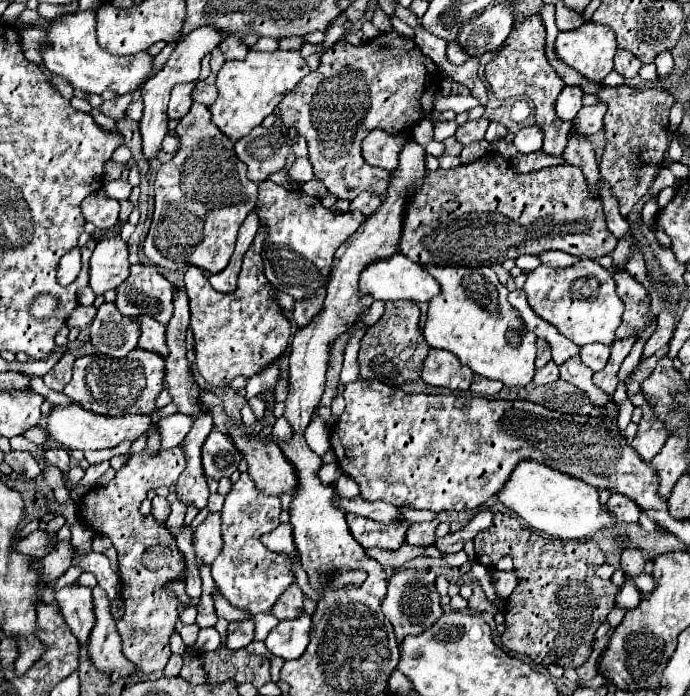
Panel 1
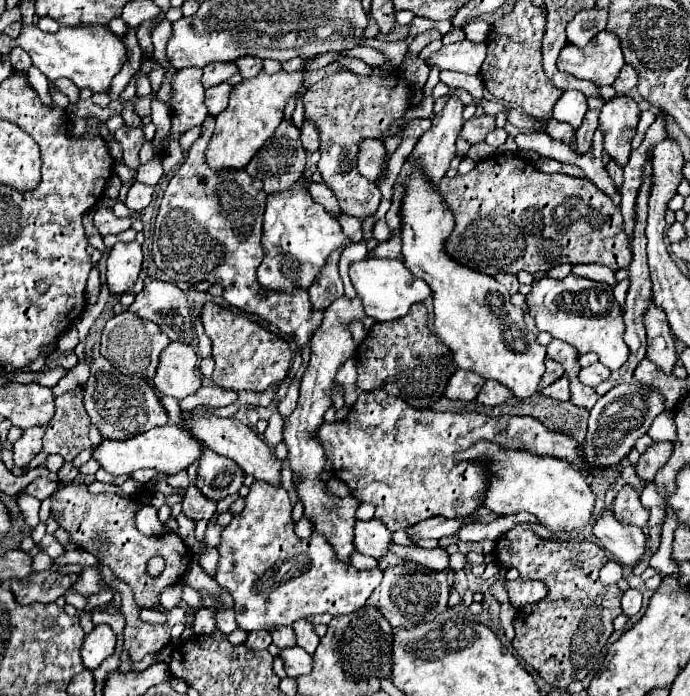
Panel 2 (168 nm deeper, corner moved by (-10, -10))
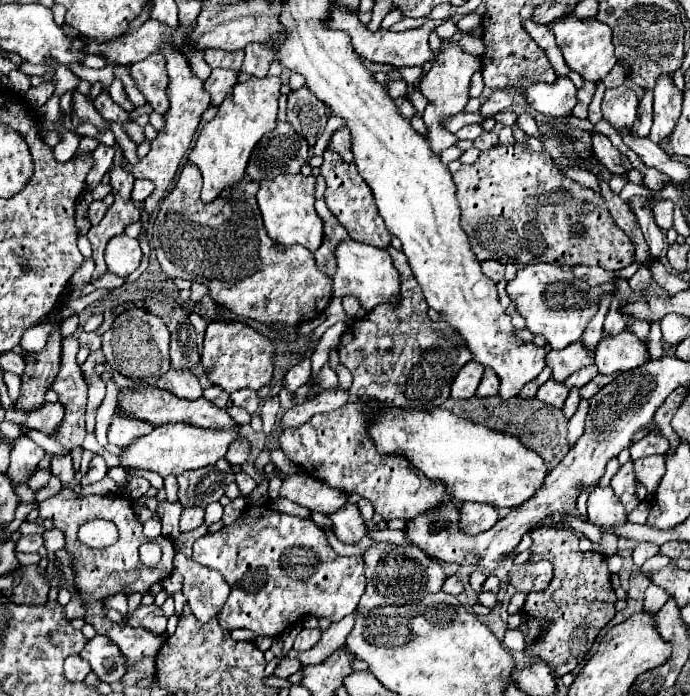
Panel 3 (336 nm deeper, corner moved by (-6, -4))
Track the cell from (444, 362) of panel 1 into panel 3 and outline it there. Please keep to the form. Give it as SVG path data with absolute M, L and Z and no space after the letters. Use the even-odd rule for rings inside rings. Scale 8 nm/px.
M475 360L467 362L451 386L451 396L461 398L461 400L473 398L477 392L477 386L481 382L481 374L483 374L483 366L479 362L475 362Z

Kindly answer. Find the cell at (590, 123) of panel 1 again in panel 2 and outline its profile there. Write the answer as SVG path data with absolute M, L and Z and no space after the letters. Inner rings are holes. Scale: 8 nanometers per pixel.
M617 96L605 102L599 114L599 128L603 132L605 152L621 166L627 164L631 154L631 140L639 122L639 108L627 96Z

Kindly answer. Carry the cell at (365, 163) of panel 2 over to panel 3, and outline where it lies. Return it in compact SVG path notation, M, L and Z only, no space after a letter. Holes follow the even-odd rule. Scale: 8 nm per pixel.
M339 128L337 132L333 132L331 140L329 140L329 150L337 152L345 162L353 162L353 156L351 156L351 142L349 142L349 136L347 136L347 130L345 128Z

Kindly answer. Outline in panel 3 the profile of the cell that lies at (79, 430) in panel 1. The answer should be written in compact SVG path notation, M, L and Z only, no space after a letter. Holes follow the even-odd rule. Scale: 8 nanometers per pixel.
M165 424L155 428L151 434L135 440L131 448L125 448L121 454L121 464L145 468L145 470L157 472L163 478L169 474L179 476L185 470L197 470L225 458L227 448L231 446L231 442L235 442L237 434L239 434L239 428L209 430L209 428L199 428L191 424Z

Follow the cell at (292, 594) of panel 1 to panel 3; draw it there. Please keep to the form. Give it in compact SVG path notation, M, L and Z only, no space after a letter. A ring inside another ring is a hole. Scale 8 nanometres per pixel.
M301 630L301 632L297 634L297 638L295 638L293 648L295 648L297 652L305 652L305 650L313 648L315 642L319 642L319 636L321 636L319 630Z

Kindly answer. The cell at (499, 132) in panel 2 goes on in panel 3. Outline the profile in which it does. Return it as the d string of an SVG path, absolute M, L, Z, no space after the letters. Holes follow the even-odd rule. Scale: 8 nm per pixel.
M473 124L473 126L465 126L457 132L457 138L459 140L475 140L479 134L483 132L483 128L479 124Z

